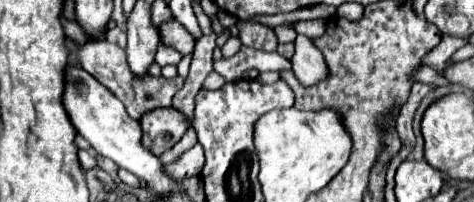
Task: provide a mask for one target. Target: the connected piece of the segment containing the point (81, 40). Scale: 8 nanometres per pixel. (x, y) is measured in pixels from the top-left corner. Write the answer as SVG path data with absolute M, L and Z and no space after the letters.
M63 16L60 20L66 37L76 41L78 45L83 45L86 42L86 35L76 22L69 21Z

